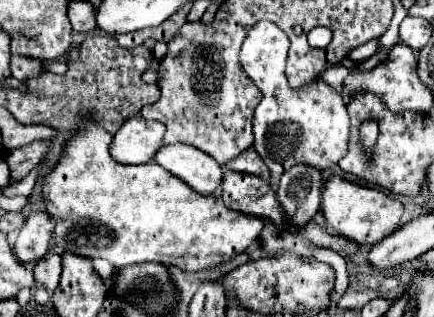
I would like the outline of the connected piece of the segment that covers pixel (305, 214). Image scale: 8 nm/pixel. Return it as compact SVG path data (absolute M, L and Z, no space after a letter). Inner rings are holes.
M298 162L282 174L276 194L286 216L296 224L306 224L320 208L322 172Z

